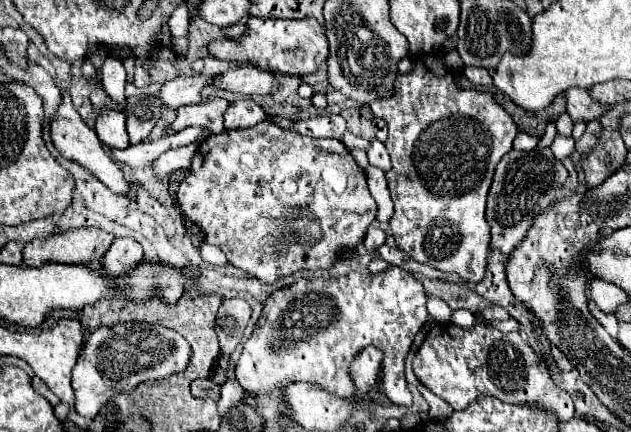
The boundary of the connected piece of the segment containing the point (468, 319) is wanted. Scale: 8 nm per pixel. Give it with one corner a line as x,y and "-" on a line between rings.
455,310
453,312
453,318
451,318
451,322
453,324
461,324
463,328
471,328
475,322
473,322
475,318
473,318
473,312
469,312
469,310

